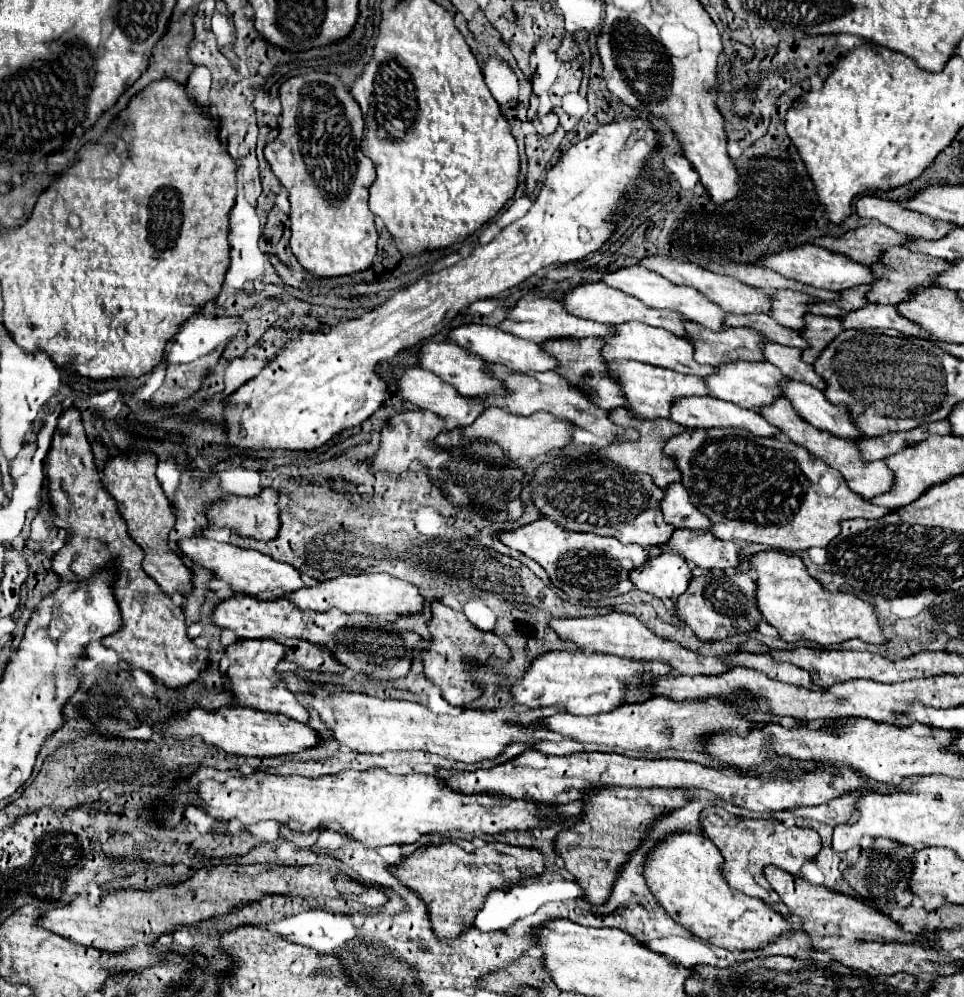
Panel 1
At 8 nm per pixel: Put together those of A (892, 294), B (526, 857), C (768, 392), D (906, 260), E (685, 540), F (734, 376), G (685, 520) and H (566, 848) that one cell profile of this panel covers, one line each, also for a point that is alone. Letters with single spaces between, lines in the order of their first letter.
A D
B
C F
E
G
H

